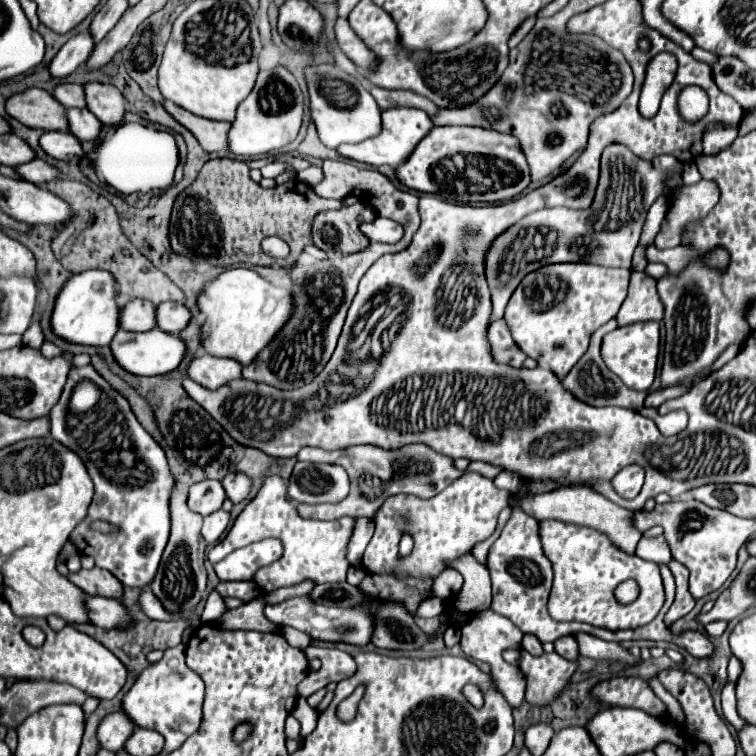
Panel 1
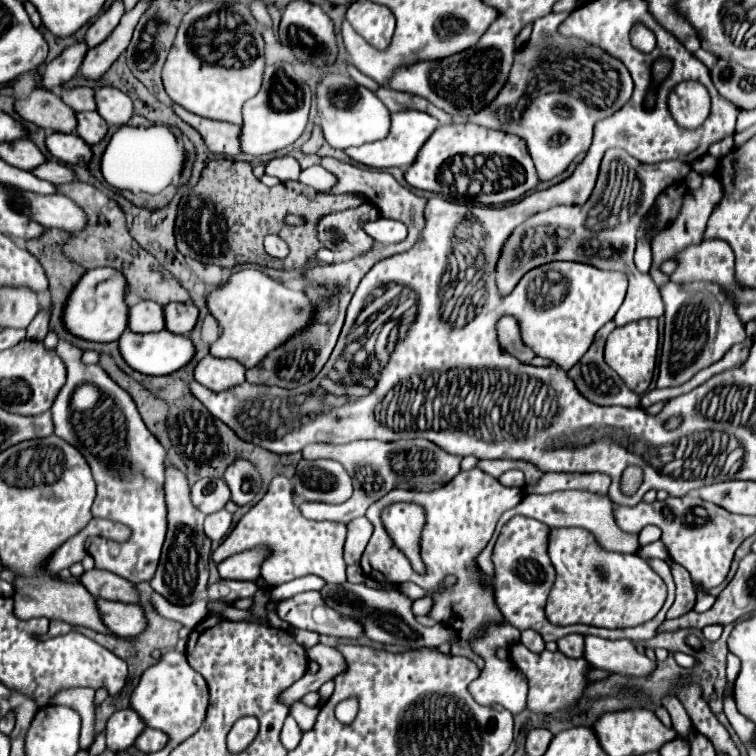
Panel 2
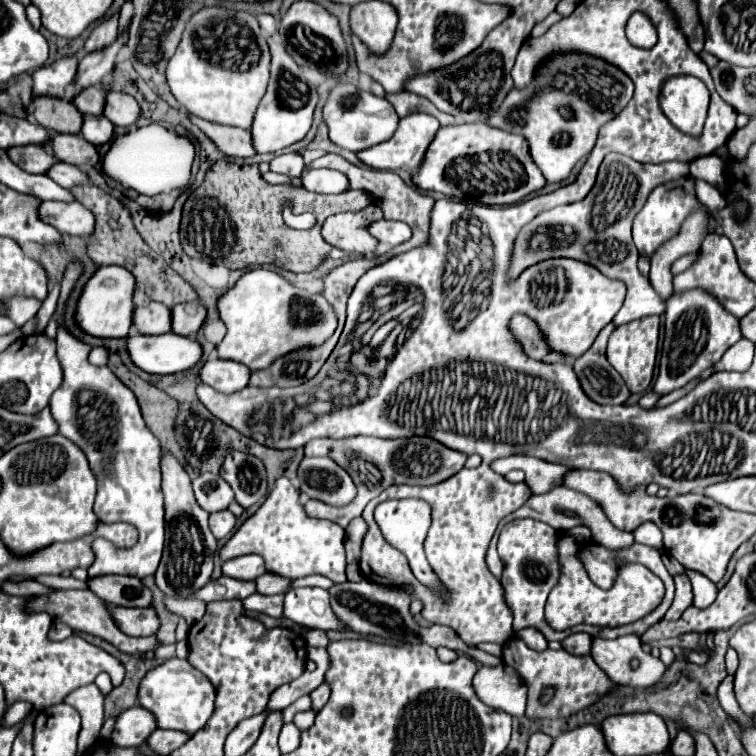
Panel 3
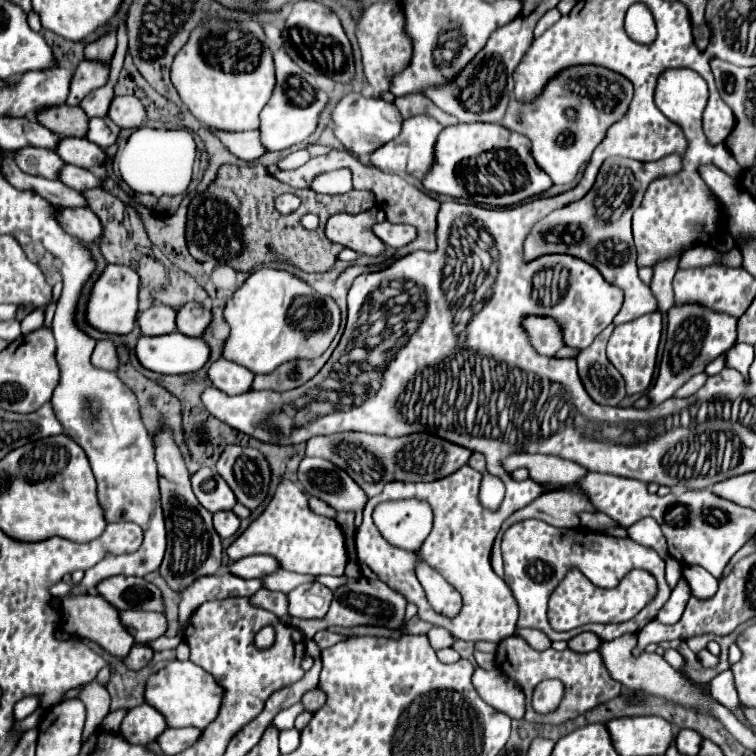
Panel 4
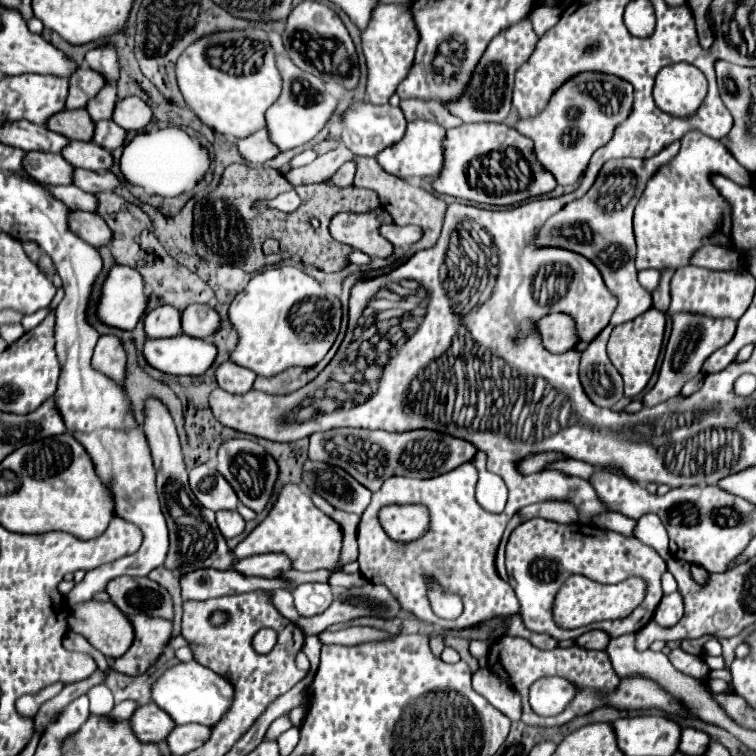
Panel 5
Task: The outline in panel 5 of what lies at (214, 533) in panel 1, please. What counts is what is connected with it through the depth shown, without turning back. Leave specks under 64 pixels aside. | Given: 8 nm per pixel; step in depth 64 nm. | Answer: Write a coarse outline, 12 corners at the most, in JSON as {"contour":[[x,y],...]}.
{"contour":[[238,510],[216,512],[224,538],[242,534],[246,522]]}

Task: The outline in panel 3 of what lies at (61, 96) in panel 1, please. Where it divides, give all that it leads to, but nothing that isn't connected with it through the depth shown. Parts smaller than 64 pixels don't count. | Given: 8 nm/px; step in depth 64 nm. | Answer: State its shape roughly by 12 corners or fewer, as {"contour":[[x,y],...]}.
{"contour":[[92,86],[80,92],[74,106],[82,114],[102,116],[108,88]]}

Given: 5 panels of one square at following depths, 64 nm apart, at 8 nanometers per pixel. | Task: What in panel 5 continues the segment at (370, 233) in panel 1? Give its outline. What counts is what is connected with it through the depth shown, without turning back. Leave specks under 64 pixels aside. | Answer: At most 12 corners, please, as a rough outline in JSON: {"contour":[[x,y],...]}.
{"contour":[[380,226],[394,246],[412,246],[422,232],[416,226]]}

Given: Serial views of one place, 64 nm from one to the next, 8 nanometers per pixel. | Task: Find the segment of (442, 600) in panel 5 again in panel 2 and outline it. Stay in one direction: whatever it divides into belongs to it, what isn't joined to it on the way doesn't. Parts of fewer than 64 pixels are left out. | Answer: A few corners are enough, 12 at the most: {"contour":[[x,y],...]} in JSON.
{"contour":[[396,502],[382,524],[414,570],[424,574],[420,532],[424,506]]}

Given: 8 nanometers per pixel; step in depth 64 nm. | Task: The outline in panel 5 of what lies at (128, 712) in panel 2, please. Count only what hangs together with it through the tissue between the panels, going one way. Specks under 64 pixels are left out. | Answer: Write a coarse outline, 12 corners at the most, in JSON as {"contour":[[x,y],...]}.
{"contour":[[152,702],[138,706],[130,722],[142,742],[162,742],[174,728]]}

